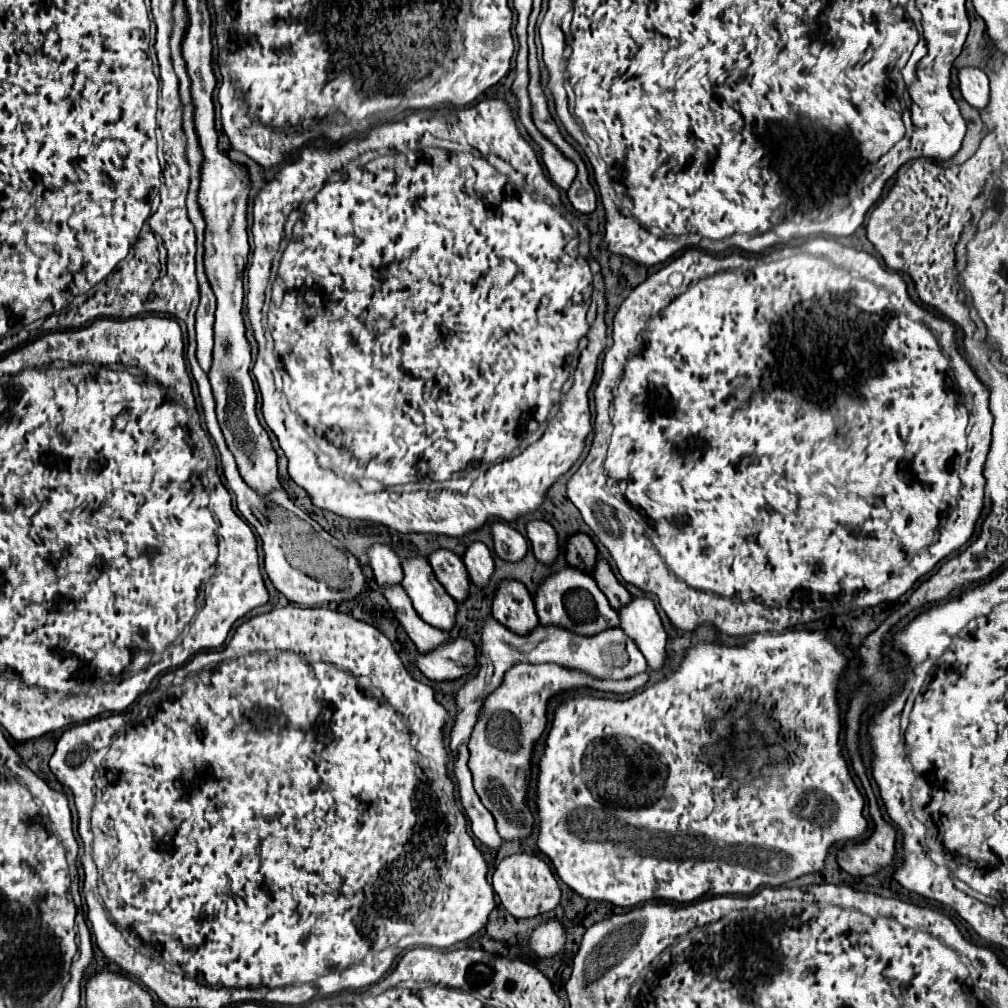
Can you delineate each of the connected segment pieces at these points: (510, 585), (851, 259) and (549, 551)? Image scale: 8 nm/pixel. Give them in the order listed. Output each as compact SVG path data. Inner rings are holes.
M503 579L491 603L493 617L515 633L529 633L539 623L533 607L533 597L521 581Z
M865 219L849 237L834 239L815 234L792 238L789 246L776 246L753 261L736 255L735 251L728 257L713 257L705 251L689 249L635 287L615 313L613 345L603 357L601 377L593 391L596 411L593 443L581 467L571 475L567 495L599 541L609 549L621 577L643 591L655 593L671 623L683 631L695 631L705 621L713 623L727 635L783 631L819 619L817 613L825 617L831 613L873 607L883 601L895 601L909 591L921 575L929 573L941 559L961 549L973 535L975 521L983 507L983 465L993 425L987 387L975 377L973 369L956 348L954 324L911 303L907 285L899 273L887 269L873 255L875 252L866 237L864 224ZM903 304L907 313L899 309ZM947 359L951 369L951 387L945 381ZM749 599L759 605L731 603Z
M533 519L527 523L527 537L531 541L533 553L543 563L553 563L557 557L557 533L547 521Z

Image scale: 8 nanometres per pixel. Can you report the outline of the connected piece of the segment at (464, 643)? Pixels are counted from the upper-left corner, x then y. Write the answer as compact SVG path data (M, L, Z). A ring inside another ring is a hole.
M469 639L441 643L431 653L417 653L417 667L427 679L449 681L461 677L465 671L457 665L461 659L475 659L475 647Z

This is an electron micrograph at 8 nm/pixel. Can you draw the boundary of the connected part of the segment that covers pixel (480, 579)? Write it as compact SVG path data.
M475 541L467 547L467 551L463 555L463 563L469 571L471 581L475 581L477 585L485 585L493 573L493 567L495 567L489 549L481 541Z

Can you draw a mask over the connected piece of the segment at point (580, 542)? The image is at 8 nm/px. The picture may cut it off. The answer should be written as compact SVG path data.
M587 533L569 535L569 539L565 543L565 559L569 565L591 573L593 565L597 561L597 549L595 549L595 543L591 541L591 537Z

